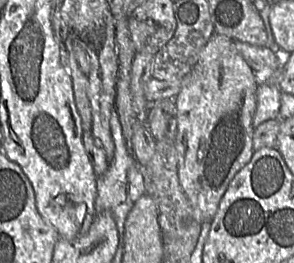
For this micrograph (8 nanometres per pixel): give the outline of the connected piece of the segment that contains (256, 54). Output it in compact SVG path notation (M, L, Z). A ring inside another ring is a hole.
M234 41L234 44L252 69L257 84L268 83L278 69L275 53L266 46L257 46L241 41Z

